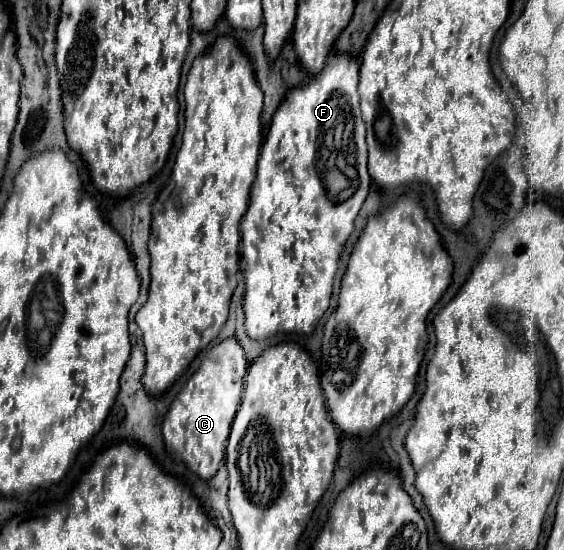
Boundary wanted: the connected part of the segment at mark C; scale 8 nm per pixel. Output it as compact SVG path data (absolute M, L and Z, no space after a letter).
M236 338L222 340L218 346L206 352L200 368L178 392L162 422L164 442L172 458L186 462L186 466L202 480L212 478L224 460L230 426L240 406L246 368L248 360Z

